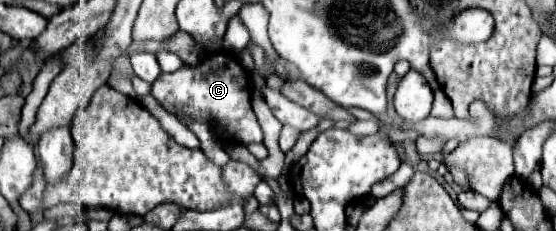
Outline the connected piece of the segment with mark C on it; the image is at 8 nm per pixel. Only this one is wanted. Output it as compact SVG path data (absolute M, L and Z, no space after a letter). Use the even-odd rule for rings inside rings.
M221 51L205 57L195 67L181 67L175 73L163 73L151 87L151 95L167 111L185 113L193 121L203 123L203 119L215 121L215 131L235 143L263 143L263 131L253 113L248 73L235 55Z

